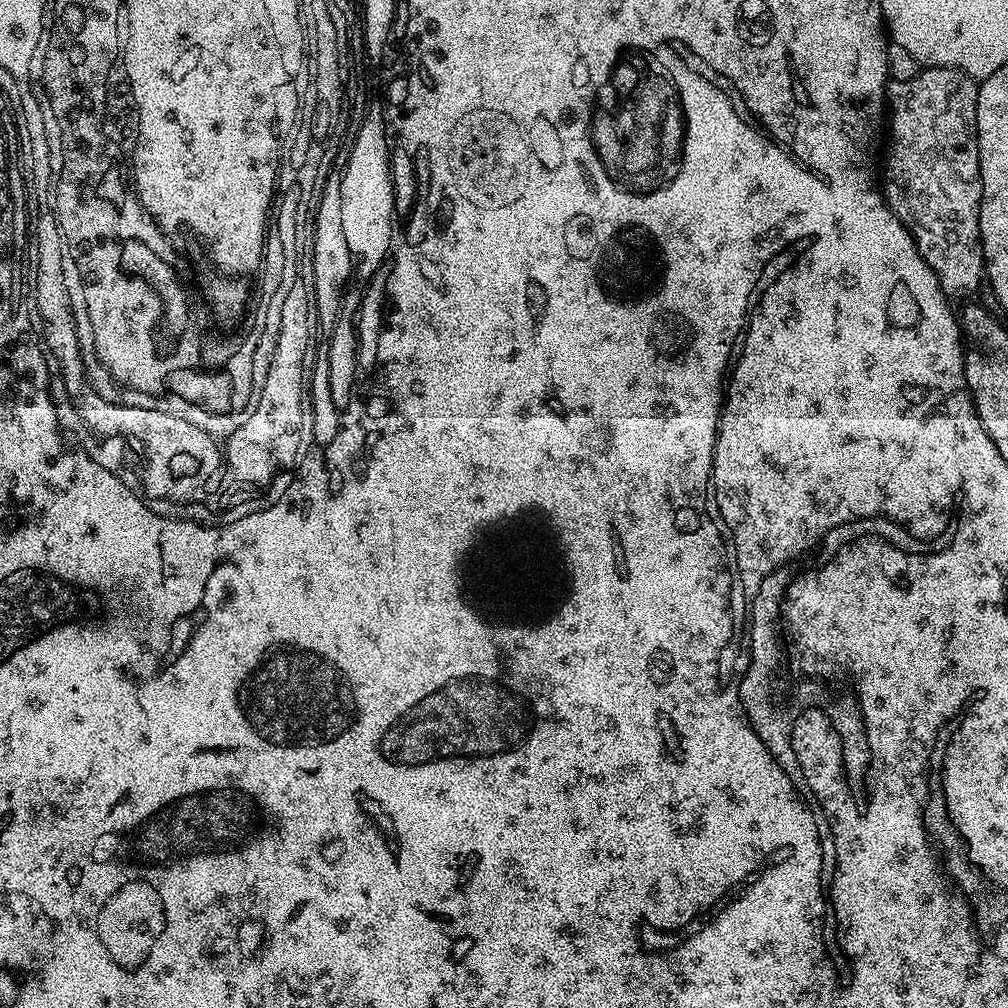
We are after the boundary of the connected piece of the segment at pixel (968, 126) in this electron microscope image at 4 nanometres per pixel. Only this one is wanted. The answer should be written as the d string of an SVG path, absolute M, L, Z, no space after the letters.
M921 67L916 76L910 78L909 81L896 81L892 80L886 89L886 108L890 113L890 120L892 116L892 153L888 156L888 161L884 164L884 184L882 180L882 191L885 201L889 208L892 209L892 213L901 220L908 227L908 233L914 238L916 248L922 254L922 258L930 266L930 270L934 270L934 274L938 278L938 282L942 286L942 290L948 293L949 297L956 298L956 296L964 296L967 292L975 290L979 284L983 285L986 280L986 269L984 267L984 247L980 241L980 203L984 197L984 191L982 190L982 182L980 181L980 159L978 158L978 138L976 137L976 107L978 106L978 84L972 77L968 76L964 72L958 71L957 68L926 68Z

